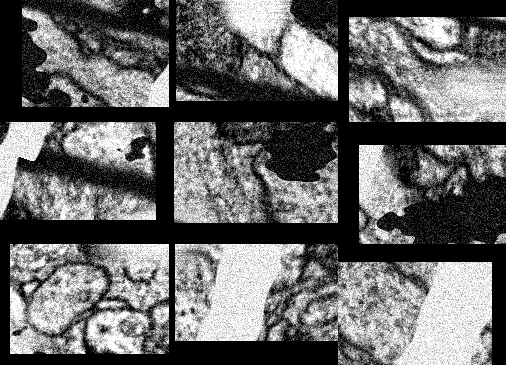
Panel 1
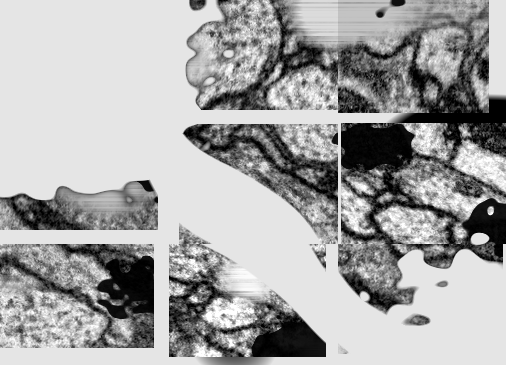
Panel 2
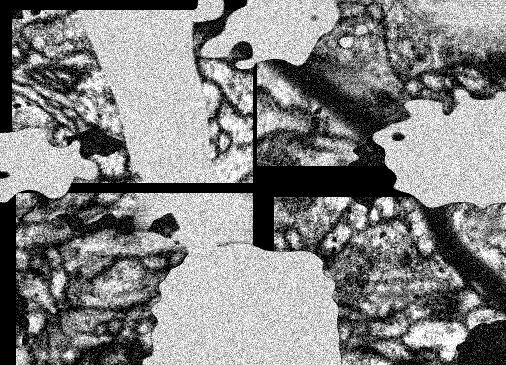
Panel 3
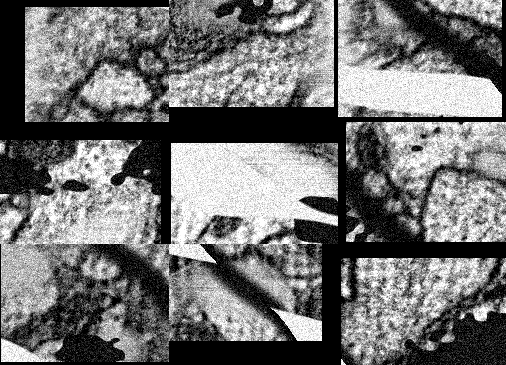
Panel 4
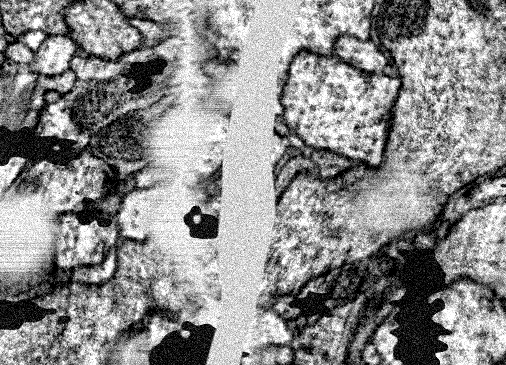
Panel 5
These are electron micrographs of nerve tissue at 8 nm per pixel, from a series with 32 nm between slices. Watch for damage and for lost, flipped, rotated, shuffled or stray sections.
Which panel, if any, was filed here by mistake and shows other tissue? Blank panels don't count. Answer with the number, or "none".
3

